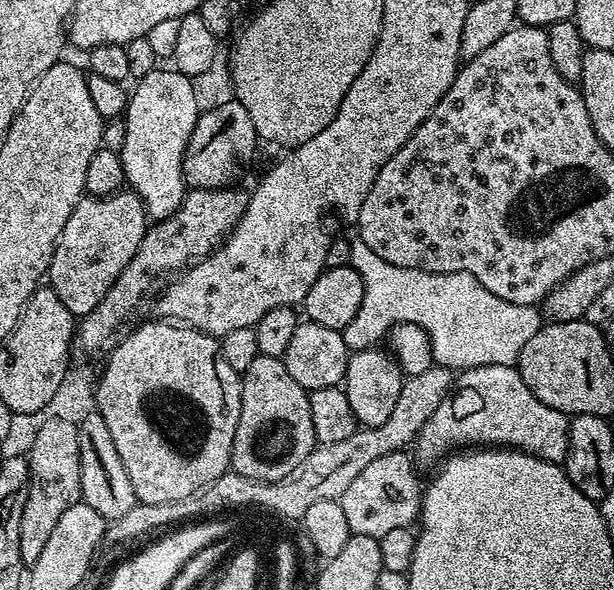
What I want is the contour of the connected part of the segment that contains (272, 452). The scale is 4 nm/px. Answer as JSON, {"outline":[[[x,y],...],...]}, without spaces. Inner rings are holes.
{"outline":[[[259,355],[254,357],[254,361],[250,365],[250,369],[242,372],[240,380],[240,392],[242,393],[242,413],[238,417],[238,429],[234,433],[234,449],[232,450],[232,466],[231,470],[235,474],[253,479],[259,483],[282,483],[292,478],[297,471],[304,467],[308,462],[310,453],[316,450],[318,444],[316,434],[314,433],[314,417],[310,417],[310,401],[308,400],[309,392],[304,390],[302,385],[298,385],[298,381],[294,381],[294,377],[290,377],[290,373],[286,369],[283,358],[275,359],[269,355]]]}

